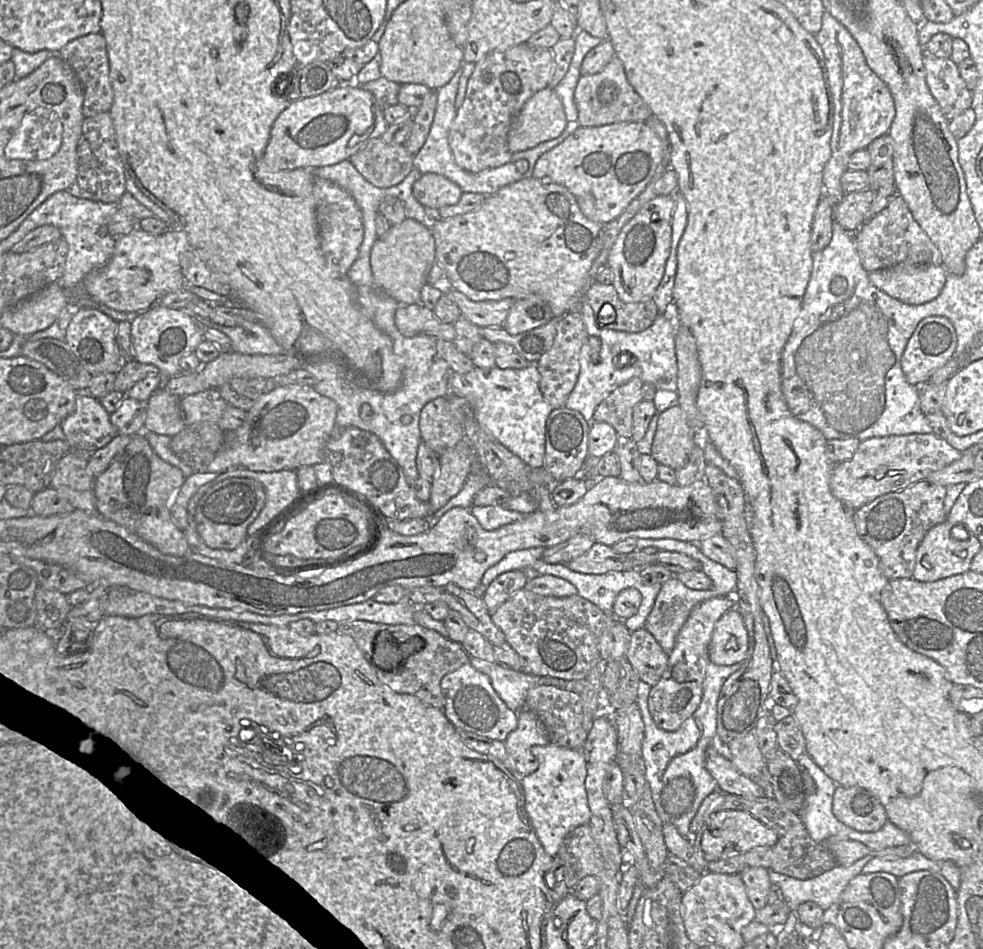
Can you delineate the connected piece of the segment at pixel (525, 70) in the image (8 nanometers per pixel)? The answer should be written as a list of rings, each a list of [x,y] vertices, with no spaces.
[[[526,42],[507,50],[493,51],[477,62],[468,80],[464,101],[456,110],[448,136],[449,146],[456,164],[471,173],[506,164],[512,156],[507,141],[512,119],[535,93],[548,87],[552,73],[553,53],[551,49],[532,47]]]

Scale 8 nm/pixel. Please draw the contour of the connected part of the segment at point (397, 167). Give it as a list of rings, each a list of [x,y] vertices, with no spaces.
[[[374,138],[348,160],[366,181],[378,188],[389,188],[410,173],[413,158],[404,144],[388,144]]]

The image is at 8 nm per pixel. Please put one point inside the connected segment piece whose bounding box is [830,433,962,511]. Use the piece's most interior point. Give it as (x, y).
(881, 465)

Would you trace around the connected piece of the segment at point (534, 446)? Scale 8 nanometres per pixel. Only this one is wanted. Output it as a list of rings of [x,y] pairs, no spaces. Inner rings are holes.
[[[535,363],[523,369],[474,367],[466,374],[451,371],[450,395],[467,399],[482,428],[518,456],[530,468],[542,468],[545,463],[546,421],[552,407],[539,388],[539,373]]]

